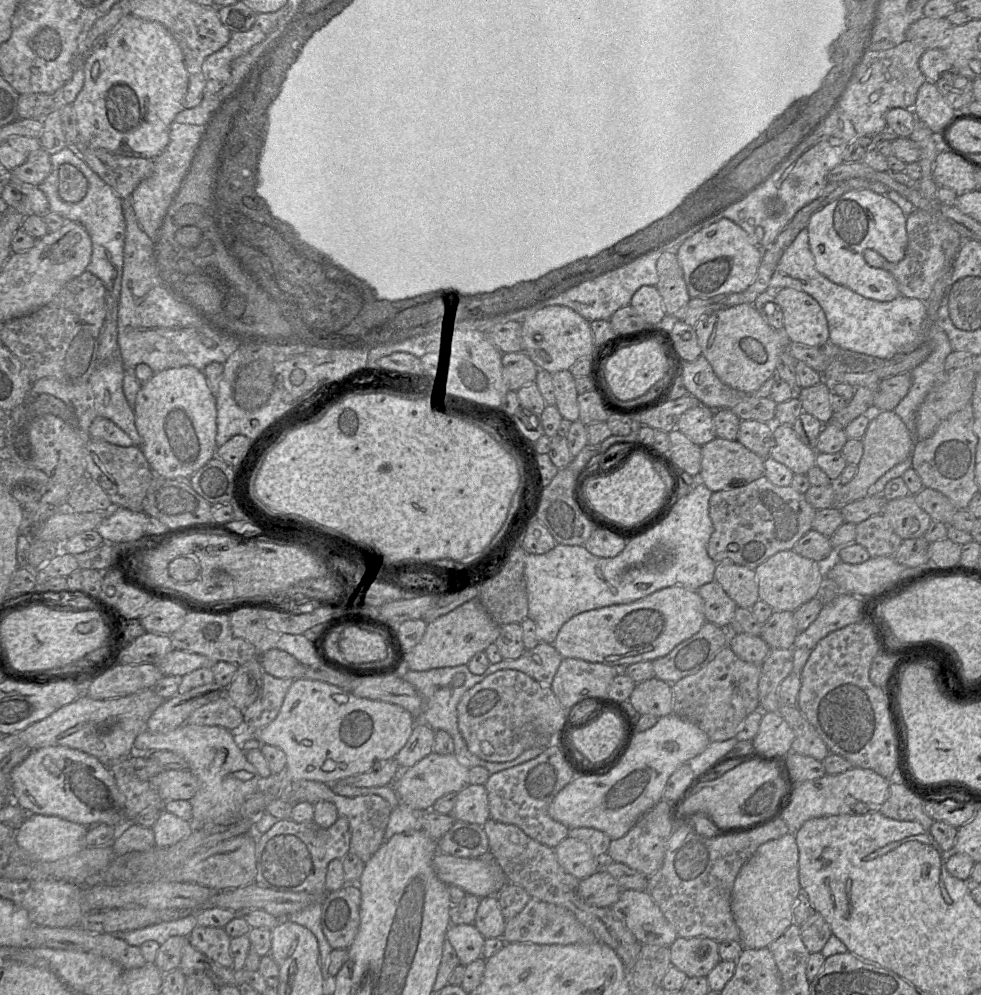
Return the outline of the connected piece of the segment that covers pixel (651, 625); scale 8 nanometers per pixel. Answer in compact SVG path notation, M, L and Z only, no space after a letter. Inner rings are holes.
M671 586L632 603L609 605L573 616L560 628L553 646L563 658L602 663L621 670L637 662L666 656L681 642L696 634L705 622L704 604L698 592L682 586Z

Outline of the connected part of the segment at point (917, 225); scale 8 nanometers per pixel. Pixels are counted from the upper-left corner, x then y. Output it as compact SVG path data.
M915 209L907 216L906 232L908 244L906 254L900 262L888 262L871 249L864 251L864 259L868 265L891 273L901 295L927 302L938 279L944 273L952 272L954 260L964 240L941 213L928 213L920 209Z

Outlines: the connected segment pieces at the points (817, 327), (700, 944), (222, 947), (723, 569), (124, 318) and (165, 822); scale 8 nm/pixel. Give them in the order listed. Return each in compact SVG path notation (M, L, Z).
M782 288L775 292L775 302L783 313L783 331L792 343L823 347L829 342L825 313L807 293Z
M678 936L669 950L671 965L688 977L706 977L721 961L719 943L707 937Z
M197 926L188 936L188 941L197 951L217 964L231 969L233 965L230 953L231 938L224 928Z
M723 560L716 565L714 580L721 585L737 607L751 609L759 600L755 570Z
M122 199L126 223L121 291L117 313L117 343L124 367L146 364L154 373L193 366L201 371L212 363L222 365L239 343L212 328L189 305L176 299L164 286L155 258L155 244L141 228L131 201Z
M161 811L151 827L154 832L155 847L168 848L186 839L194 830L194 824L167 811Z

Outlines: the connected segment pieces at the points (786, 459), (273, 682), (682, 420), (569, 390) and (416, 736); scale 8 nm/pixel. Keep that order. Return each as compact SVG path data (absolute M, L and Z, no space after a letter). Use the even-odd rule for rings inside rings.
M773 423L774 447L770 457L788 467L794 474L806 475L815 464L814 447L805 444L792 425Z
M263 672L262 680L260 695L243 710L243 727L246 729L260 729L277 717L285 695L295 679L276 678Z
M699 405L688 409L678 419L676 429L698 446L716 438L713 423L714 410Z
M570 370L552 374L555 388L556 407L562 418L575 422L579 420L578 393L575 377Z
M416 722L404 747L395 760L401 769L407 769L433 752L435 731L425 722Z

